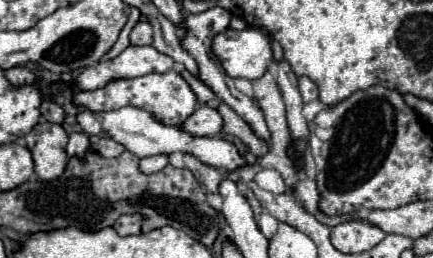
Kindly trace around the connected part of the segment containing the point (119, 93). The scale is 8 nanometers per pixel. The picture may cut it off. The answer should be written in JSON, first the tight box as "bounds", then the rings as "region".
{"bounds":[73,73,195,125],"region":[[[149,73],[143,77],[135,77],[135,79],[113,79],[111,83],[107,83],[101,89],[95,91],[75,91],[73,95],[73,103],[77,107],[85,107],[89,111],[111,111],[115,105],[109,105],[109,101],[105,101],[105,97],[119,97],[115,101],[115,105],[123,107],[123,105],[135,105],[141,107],[149,113],[153,113],[157,119],[161,119],[165,125],[181,125],[193,111],[195,111],[195,93],[191,91],[191,87],[185,83],[185,79],[179,73]]]}

